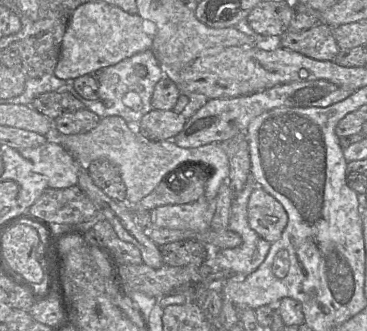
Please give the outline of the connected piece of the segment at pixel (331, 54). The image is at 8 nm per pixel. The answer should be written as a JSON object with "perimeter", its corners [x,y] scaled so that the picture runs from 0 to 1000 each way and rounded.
{"perimeter":[[[880,66],[820,97],[779,94],[766,139],[869,184],[910,184],[924,145],[907,88]]]}

